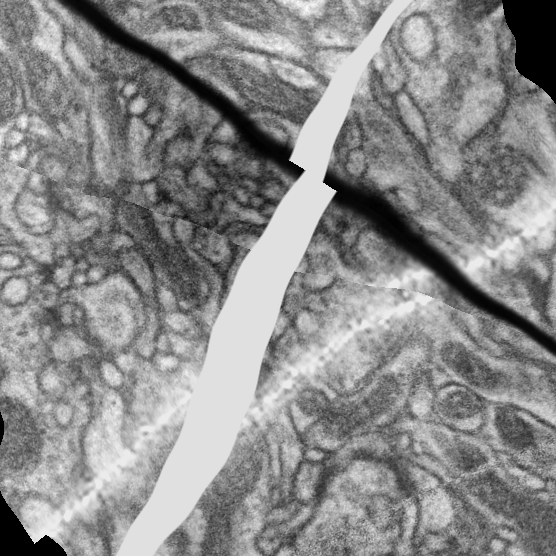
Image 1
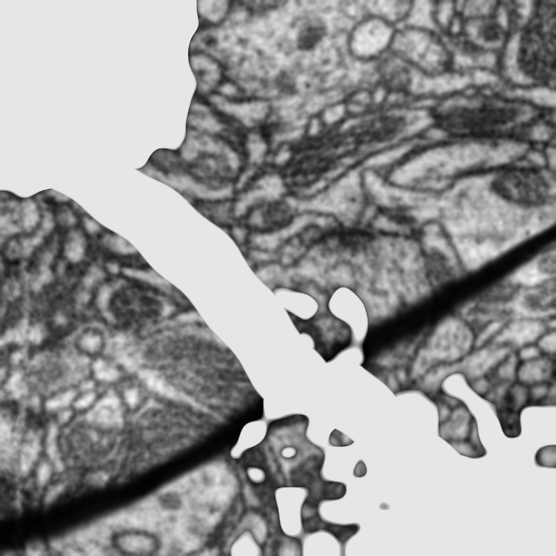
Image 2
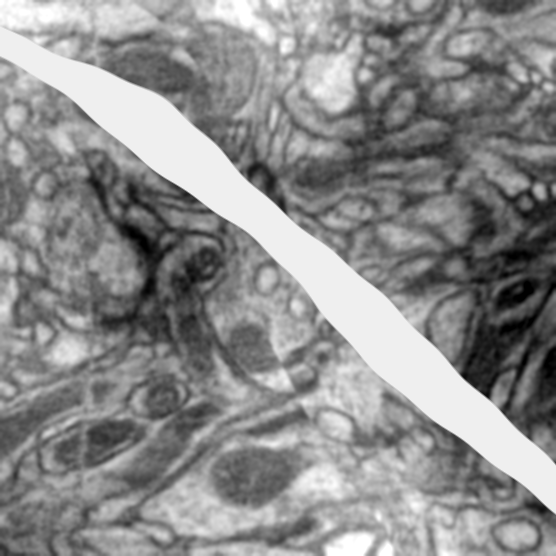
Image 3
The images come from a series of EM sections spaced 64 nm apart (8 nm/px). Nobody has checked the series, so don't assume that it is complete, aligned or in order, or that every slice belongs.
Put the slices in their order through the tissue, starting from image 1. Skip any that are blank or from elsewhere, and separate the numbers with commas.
1, 3, 2

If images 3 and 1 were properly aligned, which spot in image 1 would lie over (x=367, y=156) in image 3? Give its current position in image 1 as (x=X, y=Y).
(x=158, y=248)

